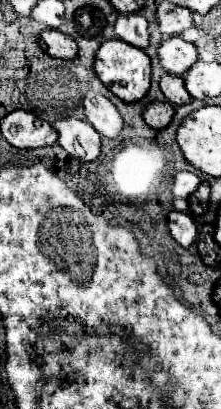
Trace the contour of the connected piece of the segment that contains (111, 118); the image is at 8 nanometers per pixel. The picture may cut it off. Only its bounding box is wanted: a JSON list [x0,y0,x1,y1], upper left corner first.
[84,92,122,138]

